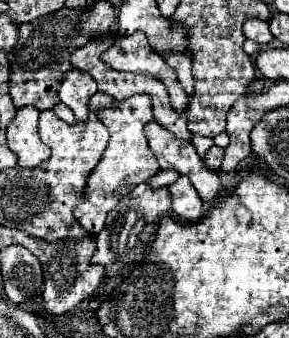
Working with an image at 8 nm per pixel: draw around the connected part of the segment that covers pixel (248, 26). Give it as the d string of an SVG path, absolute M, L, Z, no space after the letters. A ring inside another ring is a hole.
M259 19L247 21L243 25L243 33L245 33L247 39L253 39L253 41L257 41L261 45L265 45L265 43L269 43L273 39L273 35L269 31L269 25L265 21L259 21Z

